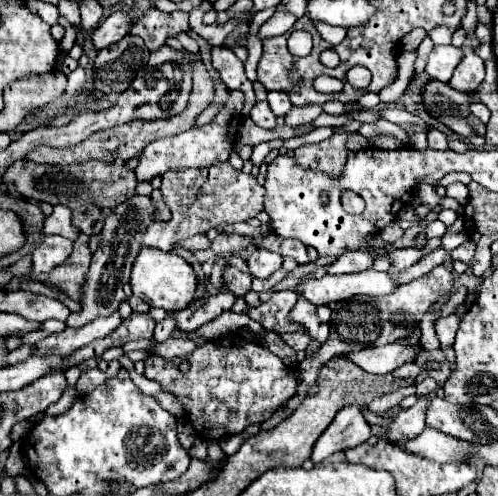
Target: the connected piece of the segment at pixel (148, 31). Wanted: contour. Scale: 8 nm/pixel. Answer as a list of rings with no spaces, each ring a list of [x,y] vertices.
[[[149,9],[141,19],[137,19],[131,27],[129,33],[139,35],[149,51],[159,49],[167,37],[177,35],[179,31],[189,29],[189,15],[183,11],[173,11],[173,13],[163,13],[159,9]]]

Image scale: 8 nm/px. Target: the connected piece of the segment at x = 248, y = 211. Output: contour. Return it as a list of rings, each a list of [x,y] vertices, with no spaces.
[[[227,161],[215,163],[207,169],[177,169],[163,173],[161,177],[161,195],[167,207],[171,209],[171,221],[153,223],[145,237],[143,247],[155,247],[161,251],[171,251],[177,243],[197,233],[207,233],[217,225],[245,223],[263,211],[265,187],[251,173],[237,171]]]

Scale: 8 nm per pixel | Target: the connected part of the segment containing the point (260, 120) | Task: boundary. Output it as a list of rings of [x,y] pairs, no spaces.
[[[259,101],[253,109],[251,109],[251,121],[263,129],[273,129],[275,127],[275,115],[269,109],[267,101]]]

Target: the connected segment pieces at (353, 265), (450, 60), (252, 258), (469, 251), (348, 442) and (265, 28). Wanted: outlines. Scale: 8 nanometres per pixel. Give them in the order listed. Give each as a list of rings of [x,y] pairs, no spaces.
[[[347,251],[341,257],[337,257],[327,271],[333,275],[341,275],[341,273],[359,273],[365,271],[373,265],[373,257],[367,251]]]
[[[435,45],[427,59],[427,75],[437,81],[449,81],[457,63],[463,59],[463,51],[453,45]]]
[[[255,249],[249,255],[247,265],[249,265],[251,275],[255,275],[259,279],[267,279],[271,273],[275,273],[281,267],[281,261],[283,261],[283,257],[279,253],[273,253],[269,249]]]
[[[468,239],[458,248],[454,249],[450,253],[450,255],[452,259],[460,260],[468,265],[475,253],[475,249],[476,249],[476,246],[473,243],[473,241]]]
[[[347,405],[335,415],[335,419],[327,427],[327,431],[315,443],[311,461],[317,465],[325,457],[333,455],[335,451],[345,451],[349,447],[361,445],[369,437],[371,437],[371,429],[363,417],[363,409],[357,405],[351,405],[351,407]]]
[[[279,11],[279,13],[275,13],[267,23],[261,25],[261,29],[259,29],[259,39],[265,41],[265,39],[271,39],[271,37],[283,35],[283,33],[287,33],[287,31],[293,27],[295,21],[297,21],[297,19],[295,19],[293,15],[285,13],[285,11]]]

